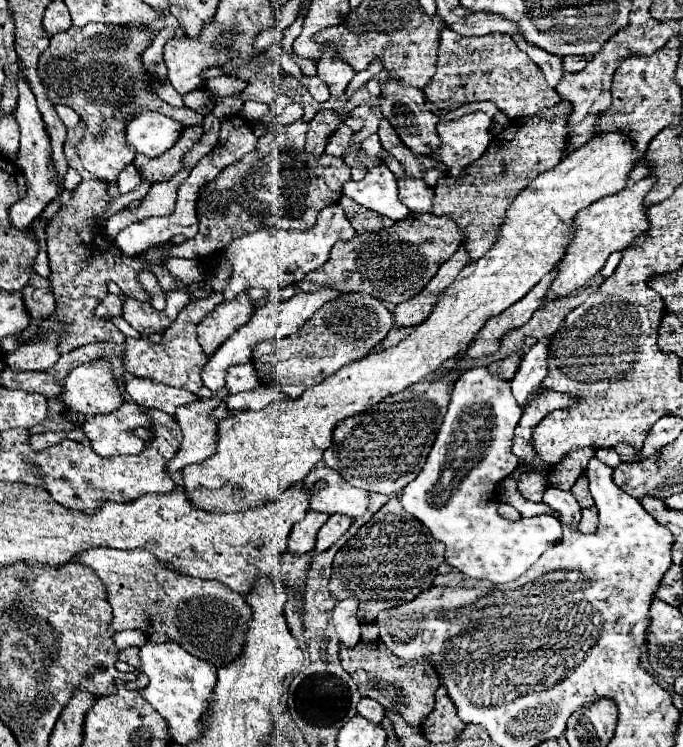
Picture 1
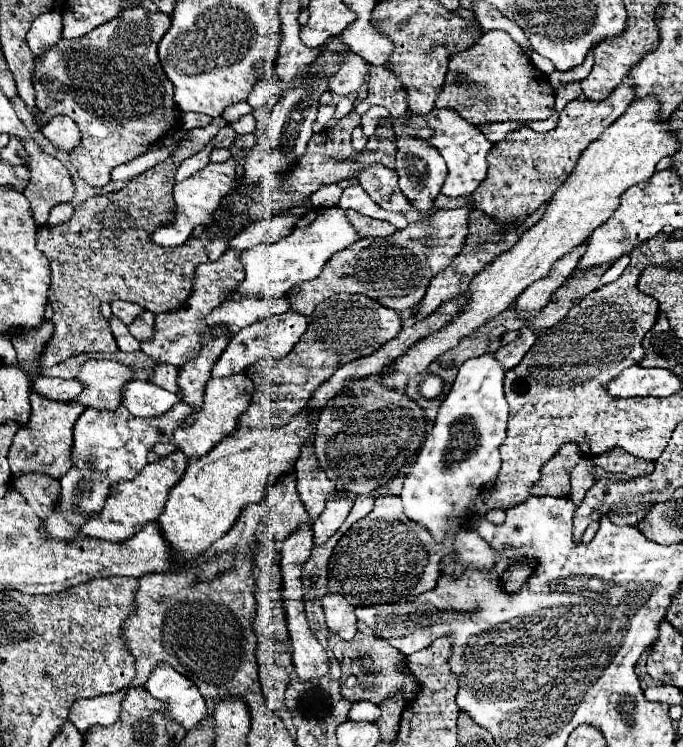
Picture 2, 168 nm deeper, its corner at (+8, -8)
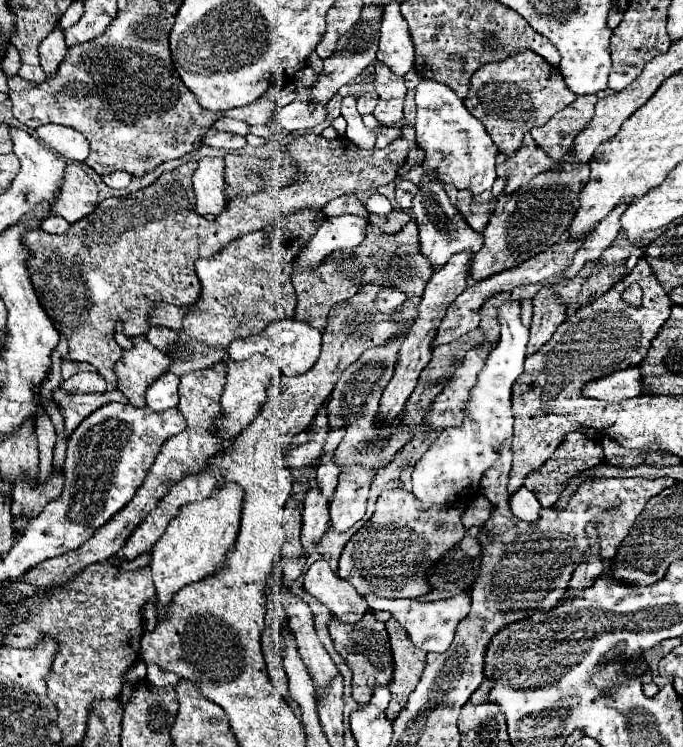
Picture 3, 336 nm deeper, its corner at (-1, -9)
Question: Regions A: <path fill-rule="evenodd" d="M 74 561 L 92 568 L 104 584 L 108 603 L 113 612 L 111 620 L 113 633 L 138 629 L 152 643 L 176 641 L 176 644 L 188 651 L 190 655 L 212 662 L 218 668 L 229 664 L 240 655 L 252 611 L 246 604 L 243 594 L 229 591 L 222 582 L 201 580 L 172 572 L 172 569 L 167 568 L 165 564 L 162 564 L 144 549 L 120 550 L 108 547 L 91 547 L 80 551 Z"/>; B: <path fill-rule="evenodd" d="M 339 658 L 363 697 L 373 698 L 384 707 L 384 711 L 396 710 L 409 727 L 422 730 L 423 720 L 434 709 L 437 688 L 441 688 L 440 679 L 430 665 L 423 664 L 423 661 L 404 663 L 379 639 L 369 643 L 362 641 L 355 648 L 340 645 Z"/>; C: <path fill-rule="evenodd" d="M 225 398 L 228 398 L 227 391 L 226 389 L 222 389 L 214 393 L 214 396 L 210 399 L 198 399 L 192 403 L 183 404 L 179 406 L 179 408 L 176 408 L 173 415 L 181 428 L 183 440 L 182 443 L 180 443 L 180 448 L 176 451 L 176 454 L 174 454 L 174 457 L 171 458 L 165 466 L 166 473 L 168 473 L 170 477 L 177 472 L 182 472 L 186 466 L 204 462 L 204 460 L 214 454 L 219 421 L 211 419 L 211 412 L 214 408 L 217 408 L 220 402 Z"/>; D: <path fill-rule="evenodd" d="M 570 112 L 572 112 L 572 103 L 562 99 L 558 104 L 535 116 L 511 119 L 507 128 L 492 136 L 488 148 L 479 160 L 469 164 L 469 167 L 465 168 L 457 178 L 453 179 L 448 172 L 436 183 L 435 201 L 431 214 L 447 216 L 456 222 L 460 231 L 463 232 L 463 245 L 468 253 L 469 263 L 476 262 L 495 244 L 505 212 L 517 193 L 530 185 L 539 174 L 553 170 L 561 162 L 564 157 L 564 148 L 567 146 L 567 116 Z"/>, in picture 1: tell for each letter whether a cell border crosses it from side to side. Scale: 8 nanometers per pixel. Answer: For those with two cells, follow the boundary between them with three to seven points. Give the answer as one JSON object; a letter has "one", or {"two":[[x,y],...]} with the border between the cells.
{"A":"one","B":"one","C":"one","D":"one"}

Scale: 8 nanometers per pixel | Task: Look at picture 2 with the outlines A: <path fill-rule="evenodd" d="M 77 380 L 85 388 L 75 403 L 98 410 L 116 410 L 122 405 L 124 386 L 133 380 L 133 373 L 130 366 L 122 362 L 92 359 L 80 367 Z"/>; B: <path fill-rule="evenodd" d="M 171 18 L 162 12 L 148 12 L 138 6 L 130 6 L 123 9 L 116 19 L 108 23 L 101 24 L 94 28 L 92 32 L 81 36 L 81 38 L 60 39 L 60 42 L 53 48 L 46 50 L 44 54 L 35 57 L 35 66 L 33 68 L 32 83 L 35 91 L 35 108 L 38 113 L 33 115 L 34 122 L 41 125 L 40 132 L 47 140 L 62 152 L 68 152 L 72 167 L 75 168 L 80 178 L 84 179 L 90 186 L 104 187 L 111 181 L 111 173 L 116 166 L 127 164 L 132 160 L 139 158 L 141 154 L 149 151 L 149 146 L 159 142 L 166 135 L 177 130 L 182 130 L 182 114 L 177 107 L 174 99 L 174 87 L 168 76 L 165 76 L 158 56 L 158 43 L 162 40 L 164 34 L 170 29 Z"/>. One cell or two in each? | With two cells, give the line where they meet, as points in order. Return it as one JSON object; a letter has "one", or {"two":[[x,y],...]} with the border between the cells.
{"A":"one","B":{"two":[[41,125],[56,115],[67,115],[80,133],[79,143],[69,153]]}}

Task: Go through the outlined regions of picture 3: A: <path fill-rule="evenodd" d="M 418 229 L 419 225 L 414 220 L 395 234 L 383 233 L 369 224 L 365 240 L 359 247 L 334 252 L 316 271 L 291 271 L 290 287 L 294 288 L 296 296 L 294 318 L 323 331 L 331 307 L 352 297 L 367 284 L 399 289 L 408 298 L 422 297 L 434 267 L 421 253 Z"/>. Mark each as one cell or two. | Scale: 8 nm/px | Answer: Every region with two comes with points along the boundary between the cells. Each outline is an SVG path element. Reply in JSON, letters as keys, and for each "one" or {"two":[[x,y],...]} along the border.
{"A":"one"}

